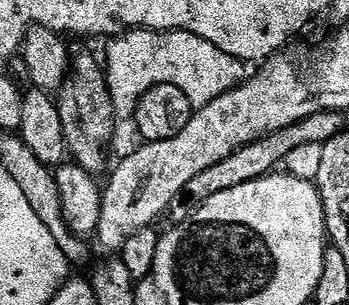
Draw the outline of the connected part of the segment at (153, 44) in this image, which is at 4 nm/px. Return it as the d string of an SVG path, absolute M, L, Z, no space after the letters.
M128 29L112 38L107 47L105 70L111 100L120 116L134 116L141 97L158 83L176 83L189 97L192 108L209 105L226 91L239 86L244 78L244 64L205 37L188 31L148 31Z

